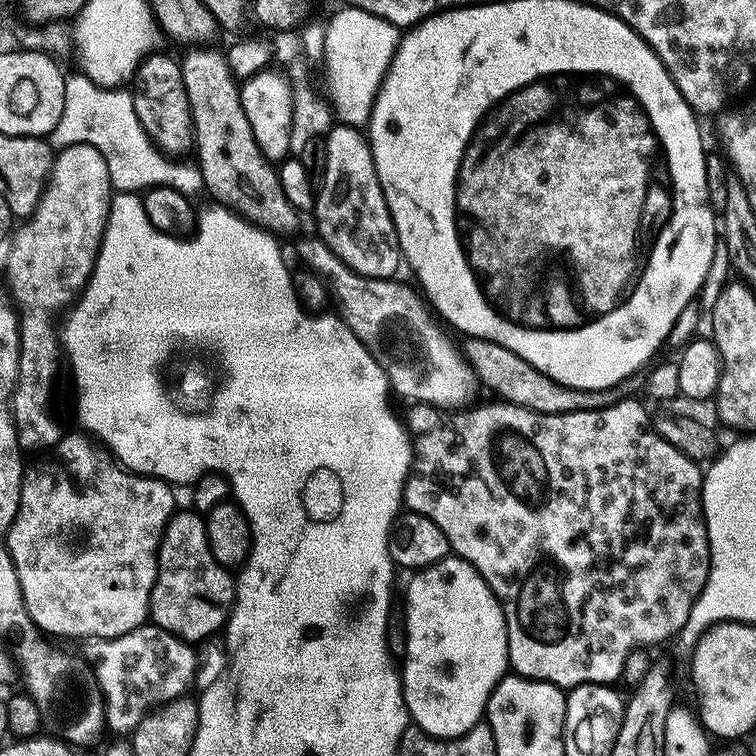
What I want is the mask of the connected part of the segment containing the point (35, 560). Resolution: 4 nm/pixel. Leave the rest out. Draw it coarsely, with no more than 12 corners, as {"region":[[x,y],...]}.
{"region":[[91,435],[29,467],[6,543],[41,633],[149,619],[178,504]]}

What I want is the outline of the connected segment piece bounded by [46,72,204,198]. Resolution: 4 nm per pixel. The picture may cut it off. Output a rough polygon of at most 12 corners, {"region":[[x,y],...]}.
{"region":[[65,79],[54,150],[94,146],[115,191],[204,188],[145,134],[127,89]]}

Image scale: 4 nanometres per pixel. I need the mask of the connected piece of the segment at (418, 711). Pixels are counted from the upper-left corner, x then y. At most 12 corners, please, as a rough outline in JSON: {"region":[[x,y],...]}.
{"region":[[460,556],[408,584],[411,723],[452,740],[509,671],[501,597]]}

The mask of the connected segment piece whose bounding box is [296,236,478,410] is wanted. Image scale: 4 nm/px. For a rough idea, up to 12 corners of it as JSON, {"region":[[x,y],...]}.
{"region":[[297,248],[391,391],[441,410],[478,379],[419,291]]}

